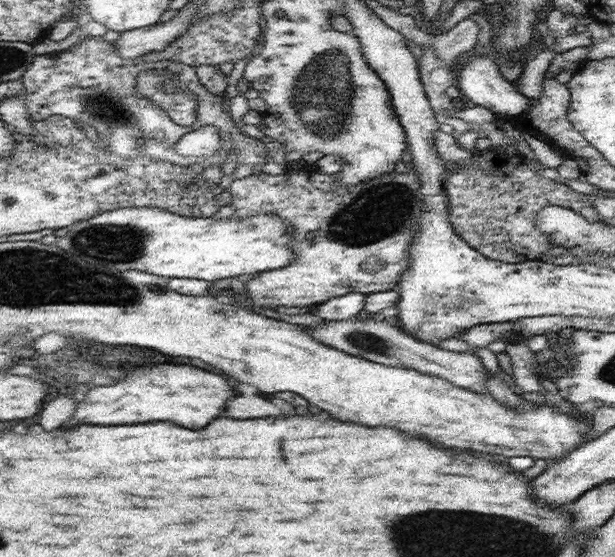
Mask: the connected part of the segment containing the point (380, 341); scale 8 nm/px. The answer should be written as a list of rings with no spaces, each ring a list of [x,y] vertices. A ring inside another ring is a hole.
[[[358,313],[356,316],[346,320],[346,322],[330,322],[330,328],[326,328],[326,330],[311,330],[311,327],[308,326],[304,326],[303,329],[316,340],[323,342],[324,345],[342,350],[346,354],[365,358],[386,366],[413,368],[421,371],[422,374],[445,378],[454,386],[473,390],[478,394],[488,393],[486,386],[489,372],[482,365],[478,355],[469,351],[454,352],[445,350],[438,347],[438,345],[419,341],[411,334],[404,332],[400,327],[390,324],[388,320],[362,319]]]

